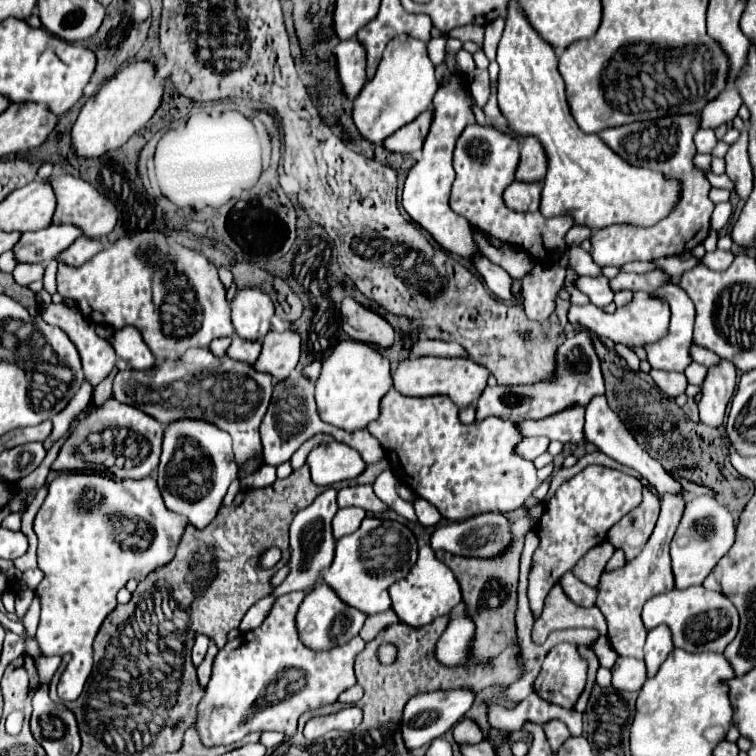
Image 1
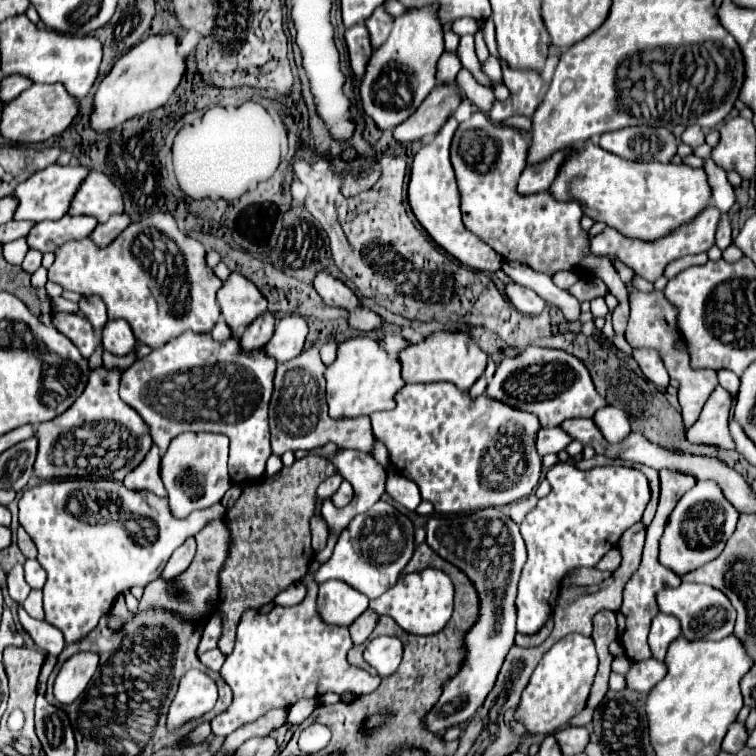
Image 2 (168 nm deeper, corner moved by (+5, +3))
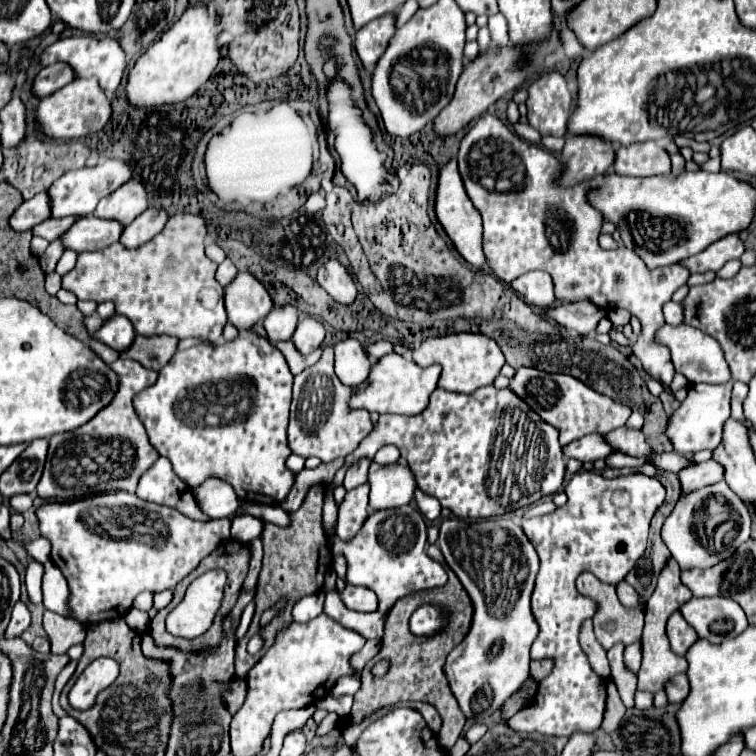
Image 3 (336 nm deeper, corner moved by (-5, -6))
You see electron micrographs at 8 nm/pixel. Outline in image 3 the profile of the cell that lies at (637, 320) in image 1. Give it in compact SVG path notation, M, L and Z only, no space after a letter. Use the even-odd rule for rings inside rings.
M530 271L516 281L510 283L516 293L520 293L526 303L536 305L536 307L548 307L554 303L554 287L552 287L552 277L546 275L544 271Z

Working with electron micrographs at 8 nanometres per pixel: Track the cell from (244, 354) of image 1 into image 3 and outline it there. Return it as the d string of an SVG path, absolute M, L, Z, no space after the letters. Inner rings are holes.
M282 305L274 307L264 319L264 329L268 331L270 341L288 341L298 325L298 307Z

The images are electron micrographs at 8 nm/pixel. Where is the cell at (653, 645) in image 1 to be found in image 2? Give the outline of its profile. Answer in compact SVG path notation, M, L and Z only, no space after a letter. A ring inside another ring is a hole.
M658 614L652 620L652 628L648 634L648 646L652 650L652 658L664 660L668 644L680 636L680 622L674 616L668 614Z

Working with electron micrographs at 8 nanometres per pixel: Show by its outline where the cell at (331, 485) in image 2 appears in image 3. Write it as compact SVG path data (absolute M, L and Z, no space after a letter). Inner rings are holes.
M364 457L364 459L358 459L354 465L350 465L350 467L346 469L346 477L344 477L344 487L346 487L346 491L350 491L350 489L354 489L354 487L358 487L358 485L362 485L362 483L366 483L370 463L372 463L372 459Z

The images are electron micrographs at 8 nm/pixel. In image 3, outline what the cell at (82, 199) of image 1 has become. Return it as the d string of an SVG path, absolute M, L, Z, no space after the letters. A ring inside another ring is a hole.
M128 181L116 193L104 197L94 215L100 219L118 219L122 225L132 223L142 211L148 209L148 193L140 181Z

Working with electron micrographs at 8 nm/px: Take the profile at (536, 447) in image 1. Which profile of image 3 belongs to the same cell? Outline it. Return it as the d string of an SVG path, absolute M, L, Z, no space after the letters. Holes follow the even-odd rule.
M590 433L564 447L566 457L576 457L580 461L598 461L612 455L616 449L598 433Z

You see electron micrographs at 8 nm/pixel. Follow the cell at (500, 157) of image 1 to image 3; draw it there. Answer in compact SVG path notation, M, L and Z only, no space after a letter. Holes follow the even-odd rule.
M482 115L476 125L466 133L466 137L460 141L458 147L458 171L464 181L466 193L474 207L480 211L484 221L484 255L486 265L492 269L492 273L502 279L504 283L512 283L520 275L540 269L550 273L554 281L554 295L558 301L576 303L576 301L592 301L594 305L602 309L620 307L630 311L638 321L642 323L642 339L638 339L632 349L634 355L642 361L644 371L652 377L662 381L666 387L670 385L674 377L674 365L670 361L670 351L666 345L660 345L654 341L656 331L666 323L662 315L664 303L668 303L674 295L674 291L682 285L686 285L690 271L684 265L668 265L662 269L648 269L644 261L626 247L618 247L612 251L604 251L598 245L598 235L602 227L602 213L594 209L588 201L588 191L596 189L600 183L596 179L590 179L586 183L580 183L576 187L560 189L558 179L562 177L562 161L552 155L550 151L540 149L534 143L524 141L518 137L506 123L502 123L496 115Z

